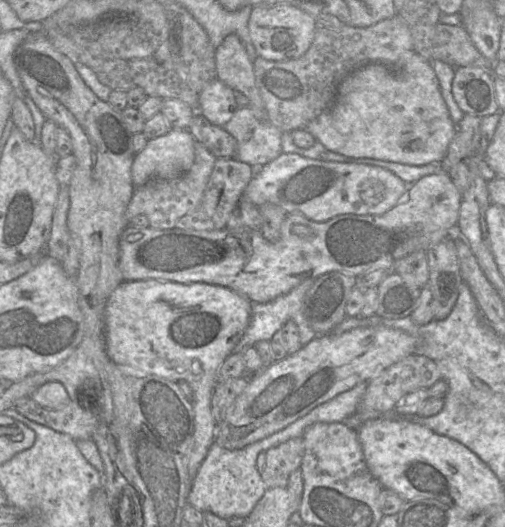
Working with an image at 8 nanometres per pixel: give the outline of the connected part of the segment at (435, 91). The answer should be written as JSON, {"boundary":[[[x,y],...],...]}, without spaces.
{"boundary":[[[410,51],[400,67],[370,63],[354,70],[340,83],[333,106],[305,129],[341,155],[425,165],[445,158],[457,125],[450,117],[431,60]]]}

